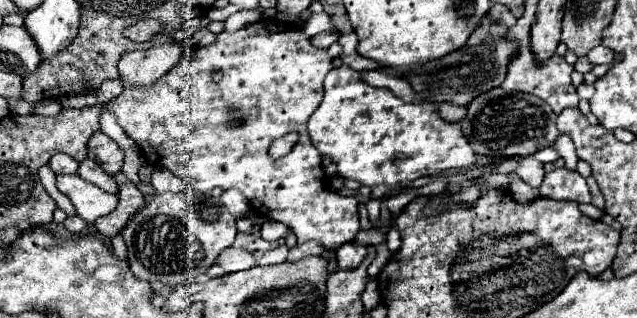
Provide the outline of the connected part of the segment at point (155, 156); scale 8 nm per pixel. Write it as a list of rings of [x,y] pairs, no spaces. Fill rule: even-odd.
[[[262,19],[234,34],[218,34],[214,44],[198,48],[192,54],[184,54],[180,62],[156,84],[124,89],[120,96],[106,104],[106,108],[116,116],[124,132],[140,146],[144,158],[152,166],[168,168],[196,192],[238,188],[258,214],[286,224],[296,234],[298,244],[316,240],[328,250],[336,250],[342,244],[352,242],[360,230],[358,200],[344,198],[328,188],[322,172],[322,154],[312,146],[306,128],[308,118],[314,114],[320,98],[324,96],[322,80],[330,68],[332,58],[326,48],[312,46],[310,36],[306,36],[303,29],[297,28],[294,23],[280,20],[277,23],[274,19],[271,28],[271,22]],[[216,70],[222,72],[220,82],[212,82],[212,72]],[[290,130],[300,132],[300,142],[284,158],[272,160],[268,156],[270,144]]]

